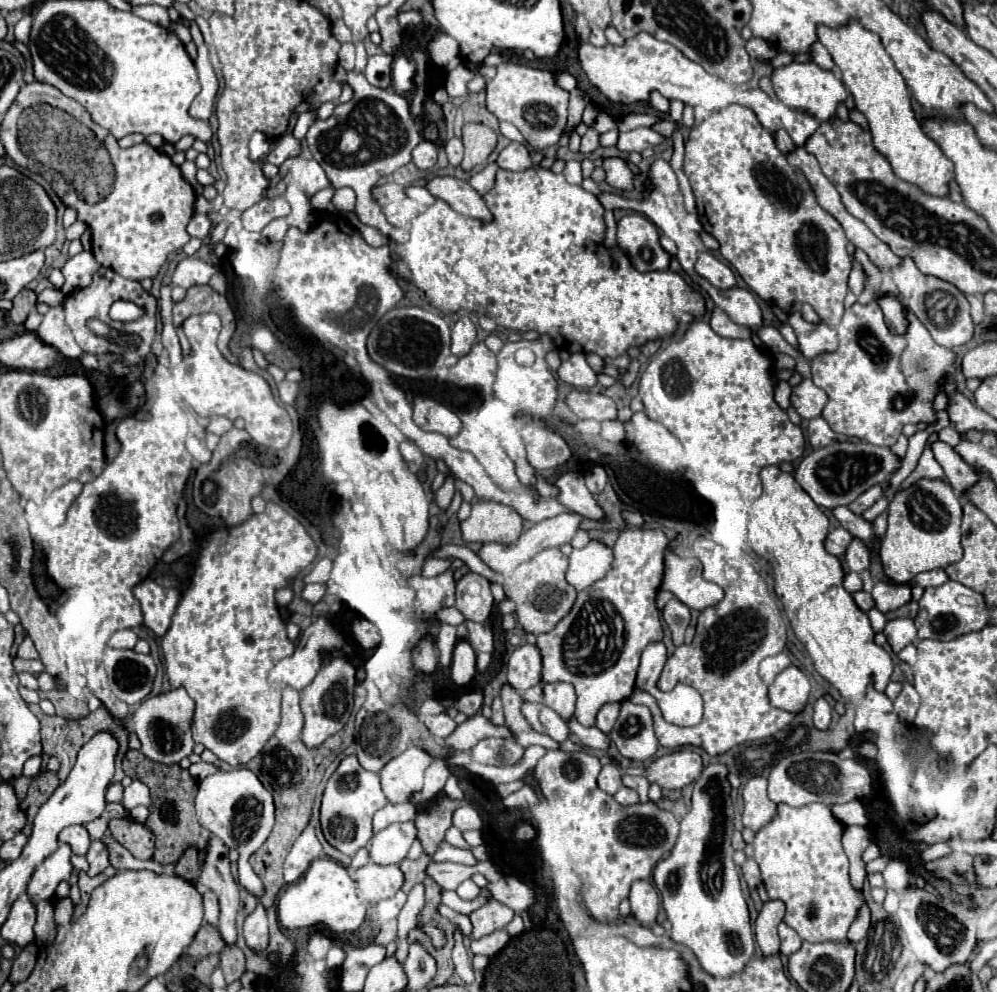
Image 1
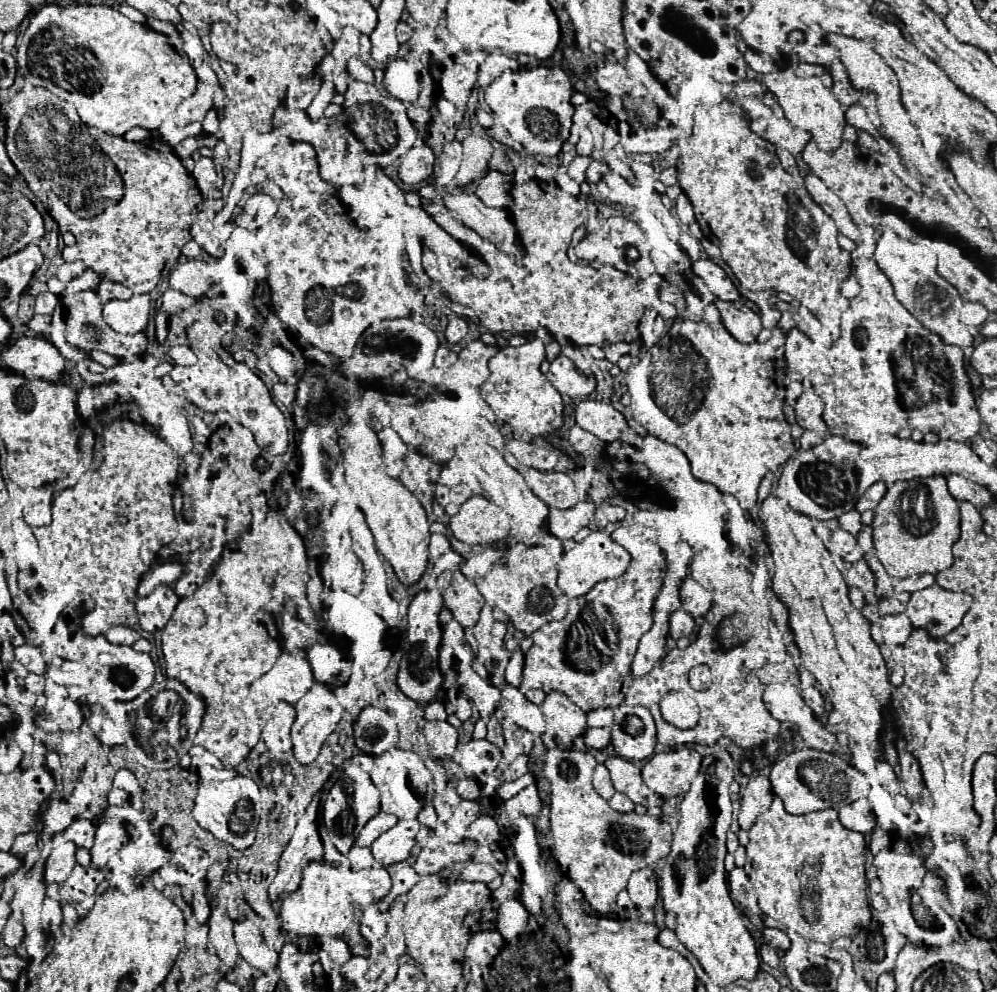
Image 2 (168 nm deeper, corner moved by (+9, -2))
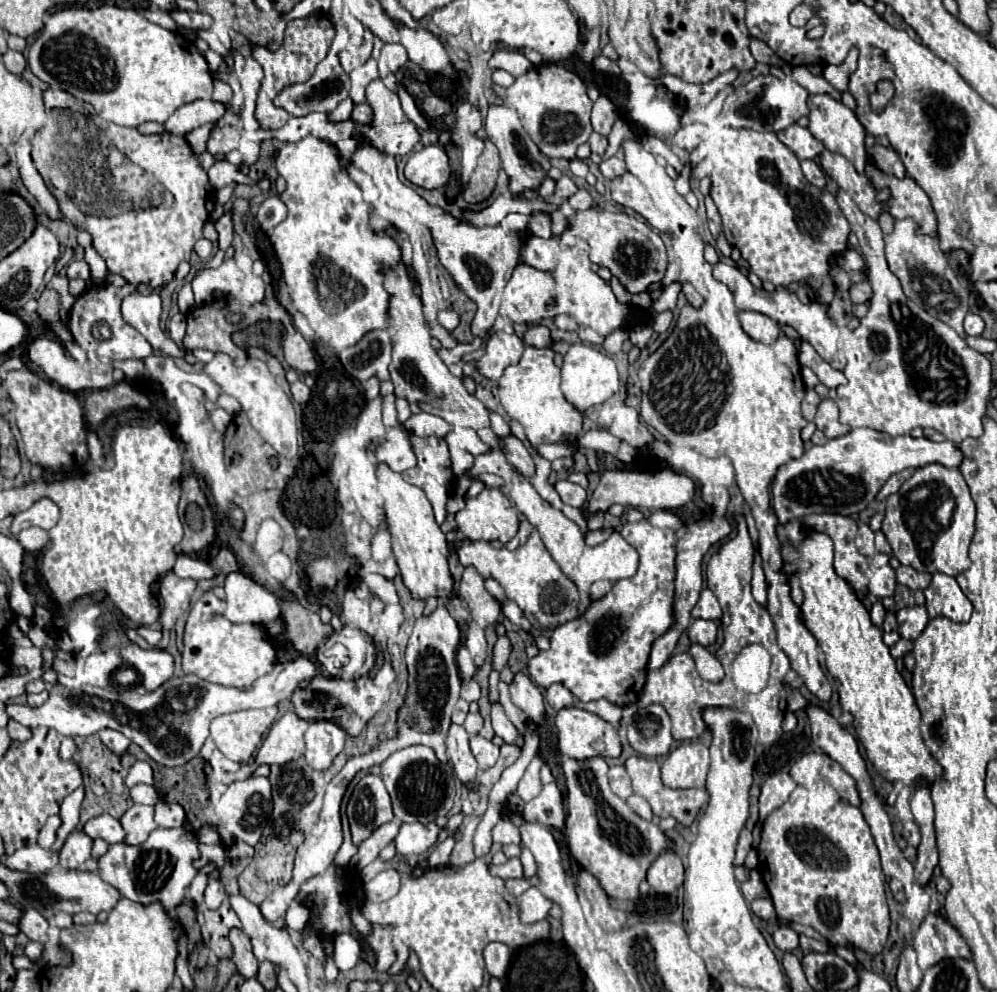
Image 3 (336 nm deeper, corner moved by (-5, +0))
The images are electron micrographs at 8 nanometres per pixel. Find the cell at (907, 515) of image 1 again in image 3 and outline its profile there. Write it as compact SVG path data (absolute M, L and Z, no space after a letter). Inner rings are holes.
M930 463L920 467L908 481L902 483L898 493L886 499L882 533L886 535L896 559L902 565L910 565L926 573L940 571L956 577L958 573L970 567L968 545L974 535L974 517L976 507L960 469ZM948 499L954 501L954 511L952 517L948 519L948 525L940 525L936 521L936 511Z

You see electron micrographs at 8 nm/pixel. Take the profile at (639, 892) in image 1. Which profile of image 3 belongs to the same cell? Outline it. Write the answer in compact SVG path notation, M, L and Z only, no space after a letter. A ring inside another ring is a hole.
M674 851L662 853L652 863L652 867L648 869L646 879L648 879L650 887L656 893L662 893L662 895L674 893L682 885L682 881L684 881L684 865L682 865L682 859Z

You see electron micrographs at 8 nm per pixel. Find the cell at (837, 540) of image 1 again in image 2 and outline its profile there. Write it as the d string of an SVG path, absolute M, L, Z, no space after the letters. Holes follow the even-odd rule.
M836 529L834 533L830 533L830 539L828 539L828 549L832 553L844 553L844 551L850 551L854 547L854 537L844 531L844 529Z

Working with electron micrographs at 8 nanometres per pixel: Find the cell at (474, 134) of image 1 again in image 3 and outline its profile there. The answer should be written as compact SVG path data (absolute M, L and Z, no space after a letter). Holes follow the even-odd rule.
M486 139L486 149L478 159L478 167L476 167L468 187L464 189L466 203L486 201L496 187L498 171L500 171L500 155L496 151L496 145Z

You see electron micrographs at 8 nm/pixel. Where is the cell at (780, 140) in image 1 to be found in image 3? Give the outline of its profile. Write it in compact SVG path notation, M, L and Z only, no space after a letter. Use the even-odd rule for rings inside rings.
M802 161L802 171L804 171L806 179L808 179L812 185L816 185L816 187L820 187L820 189L826 187L824 171L820 169L820 165L818 165L816 161Z

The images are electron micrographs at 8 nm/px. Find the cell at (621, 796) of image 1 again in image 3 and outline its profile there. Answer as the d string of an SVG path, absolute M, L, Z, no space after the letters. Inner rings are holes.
M630 795L630 797L628 797L628 805L630 805L632 811L638 813L642 819L652 821L652 809L648 807L648 801L646 801L644 797L640 797L640 795Z

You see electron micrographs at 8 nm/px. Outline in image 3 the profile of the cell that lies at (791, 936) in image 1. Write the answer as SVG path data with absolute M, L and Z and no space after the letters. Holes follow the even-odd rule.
M778 927L774 931L774 945L784 953L794 951L798 947L798 933L788 927Z

